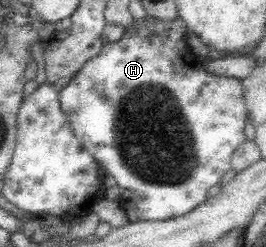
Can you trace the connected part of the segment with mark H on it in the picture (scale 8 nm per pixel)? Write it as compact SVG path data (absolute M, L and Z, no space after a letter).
M180 17L176 20L151 20L151 18L144 20L144 22L136 20L132 28L126 28L118 42L106 44L97 56L86 60L71 80L58 90L57 99L60 108L66 115L67 122L70 123L76 138L97 162L106 167L107 174L113 176L120 186L121 192L118 202L126 211L129 222L166 220L170 217L186 214L196 208L209 197L209 190L217 186L222 180L222 176L231 169L232 154L236 152L240 144L245 142L244 130L246 130L249 114L243 97L241 80L216 76L204 71L203 62L190 52L187 42L183 39L186 32L186 25Z

